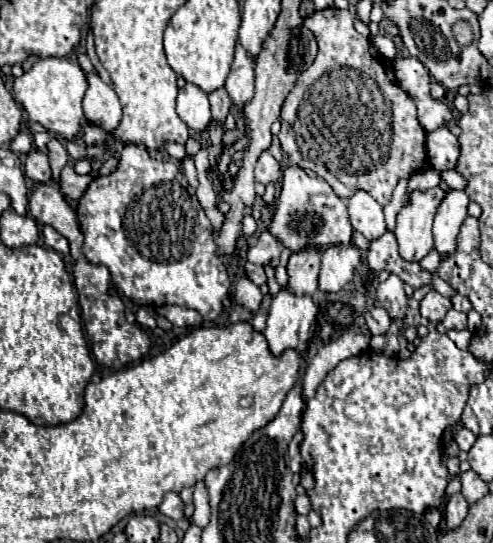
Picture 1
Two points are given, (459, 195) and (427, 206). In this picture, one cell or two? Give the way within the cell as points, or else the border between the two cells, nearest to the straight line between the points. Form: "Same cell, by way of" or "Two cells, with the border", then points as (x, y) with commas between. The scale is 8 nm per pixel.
Two cells, with the border (434, 247), (432, 225), (434, 224), (437, 208), (439, 207), (439, 204), (441, 204), (441, 200), (443, 200), (446, 193)

